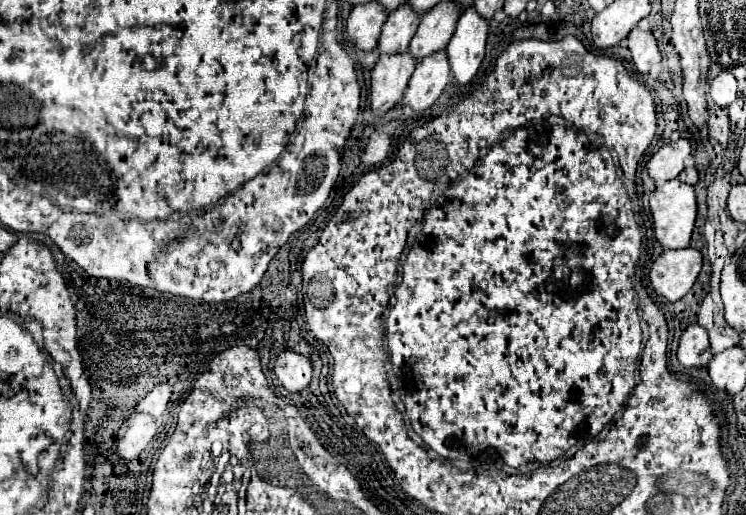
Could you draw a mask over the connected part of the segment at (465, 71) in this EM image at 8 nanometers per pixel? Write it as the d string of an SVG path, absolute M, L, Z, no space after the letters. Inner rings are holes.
M473 5L465 9L447 45L451 73L459 85L467 85L475 77L485 55L487 35L489 23L485 21L485 17L481 17L477 9L473 9Z

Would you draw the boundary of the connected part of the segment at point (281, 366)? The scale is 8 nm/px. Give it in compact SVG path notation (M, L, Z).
M281 351L277 355L273 371L275 371L279 383L287 391L301 391L301 389L309 387L313 367L311 367L311 361L303 355L299 355L295 351Z

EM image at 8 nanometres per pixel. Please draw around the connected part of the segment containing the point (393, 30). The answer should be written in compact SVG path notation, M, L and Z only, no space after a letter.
M407 3L399 5L393 13L389 13L387 23L383 25L383 33L379 37L379 51L381 53L403 53L409 47L409 41L413 39L417 27L421 23L421 17L413 11L413 7Z

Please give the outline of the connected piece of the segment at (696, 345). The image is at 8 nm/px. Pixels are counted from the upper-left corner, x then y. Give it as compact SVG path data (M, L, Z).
M691 323L679 341L677 359L683 367L703 367L711 359L711 345L707 331L699 323Z

